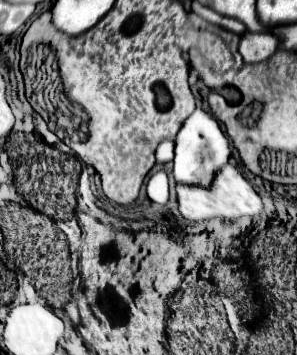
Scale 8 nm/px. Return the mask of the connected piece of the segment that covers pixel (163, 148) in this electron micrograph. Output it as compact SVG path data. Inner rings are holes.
M162 140L156 148L156 164L172 162L174 158L174 140Z

